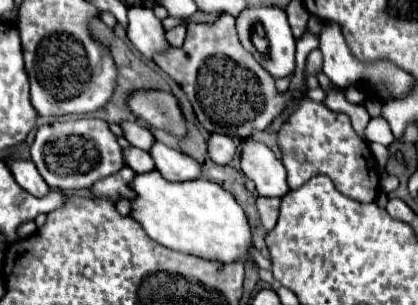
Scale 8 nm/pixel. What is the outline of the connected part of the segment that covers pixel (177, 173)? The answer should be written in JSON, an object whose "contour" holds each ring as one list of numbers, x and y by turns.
{"contour":[[156,142,150,150,154,162,156,162,156,170,168,180,168,182,184,182,184,180,196,180,202,174,202,166,198,164,198,160,194,160,192,156,176,150,176,148,168,148,162,142]]}

